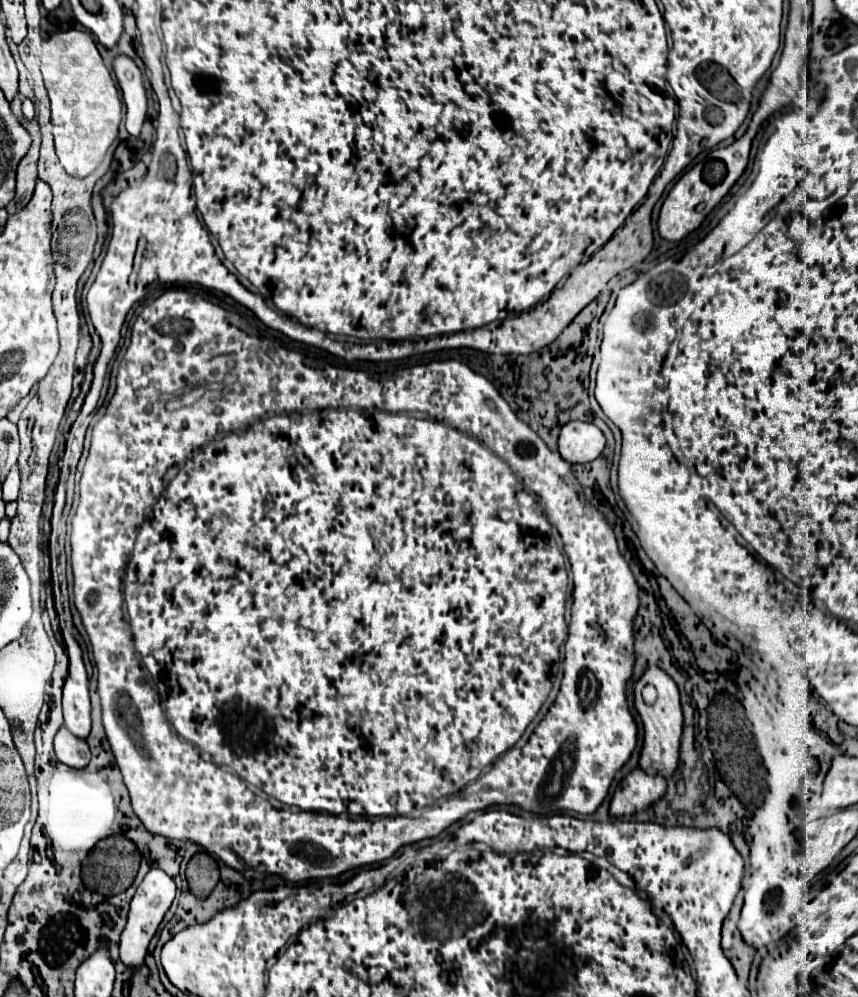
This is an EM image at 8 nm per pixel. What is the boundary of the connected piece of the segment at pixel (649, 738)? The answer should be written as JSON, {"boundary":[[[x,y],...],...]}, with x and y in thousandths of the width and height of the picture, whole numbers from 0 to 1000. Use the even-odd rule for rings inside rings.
{"boundary":[[[765,667],[753,669],[748,679],[739,685],[739,709],[746,715],[748,727],[751,727],[751,747],[746,755],[746,769],[760,777],[781,779],[790,765],[790,749],[793,749],[793,737],[795,737],[795,711],[793,711],[793,697],[786,681],[772,673]],[[753,685],[760,685],[767,693],[767,701],[762,707],[755,707],[748,701],[748,691]]]}

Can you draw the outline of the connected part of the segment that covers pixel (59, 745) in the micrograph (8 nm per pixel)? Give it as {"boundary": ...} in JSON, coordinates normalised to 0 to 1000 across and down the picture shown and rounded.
{"boundary":[[[75,727],[68,731],[68,735],[63,739],[63,753],[72,765],[77,765],[79,769],[86,769],[86,771],[96,771],[105,763],[103,745],[98,741],[84,739],[84,735],[79,735],[79,731]]]}

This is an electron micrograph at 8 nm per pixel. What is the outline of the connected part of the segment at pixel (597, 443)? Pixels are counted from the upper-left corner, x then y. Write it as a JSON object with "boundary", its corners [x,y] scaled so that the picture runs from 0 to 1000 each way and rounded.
{"boundary":[[[678,422],[660,424],[650,438],[650,454],[662,464],[688,464],[699,458],[706,446],[704,434],[690,426]]]}

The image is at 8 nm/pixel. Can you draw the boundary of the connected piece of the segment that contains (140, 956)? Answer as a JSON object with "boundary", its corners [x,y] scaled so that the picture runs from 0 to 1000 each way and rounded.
{"boundary":[[[175,872],[170,876],[168,884],[159,892],[159,898],[154,900],[149,926],[147,926],[147,930],[142,934],[142,940],[140,940],[140,962],[145,964],[145,968],[163,970],[168,966],[172,946],[179,940],[186,924],[191,922],[198,906],[203,904],[203,898],[205,898],[205,886],[203,886],[203,882],[198,878],[193,878],[189,872]]]}

